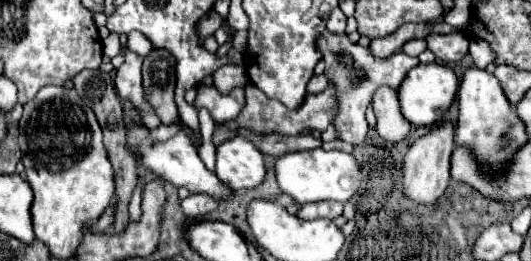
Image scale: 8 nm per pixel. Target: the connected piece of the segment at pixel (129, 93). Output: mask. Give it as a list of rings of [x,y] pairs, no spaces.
[[[126,51],[126,61],[118,69],[116,79],[114,79],[114,85],[116,85],[116,91],[118,91],[118,95],[122,99],[128,99],[134,107],[138,107],[144,113],[154,115],[152,105],[144,101],[140,67],[142,67],[142,59],[138,55],[134,55],[132,51]]]

